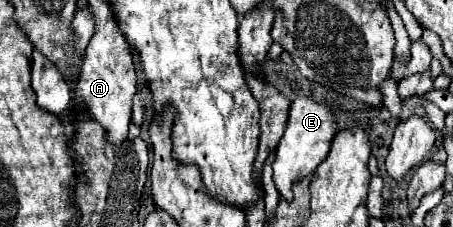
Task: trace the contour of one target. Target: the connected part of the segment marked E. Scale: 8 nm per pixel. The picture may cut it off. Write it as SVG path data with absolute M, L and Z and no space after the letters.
M297 97L291 103L289 123L287 123L287 129L285 129L281 141L279 141L279 147L275 151L275 161L273 161L273 171L275 171L273 181L275 181L275 187L281 193L281 197L285 197L287 201L293 201L291 185L301 177L313 175L317 165L321 161L325 161L325 157L329 155L329 149L331 149L333 133L337 133L337 129L339 129L337 119L325 101Z

